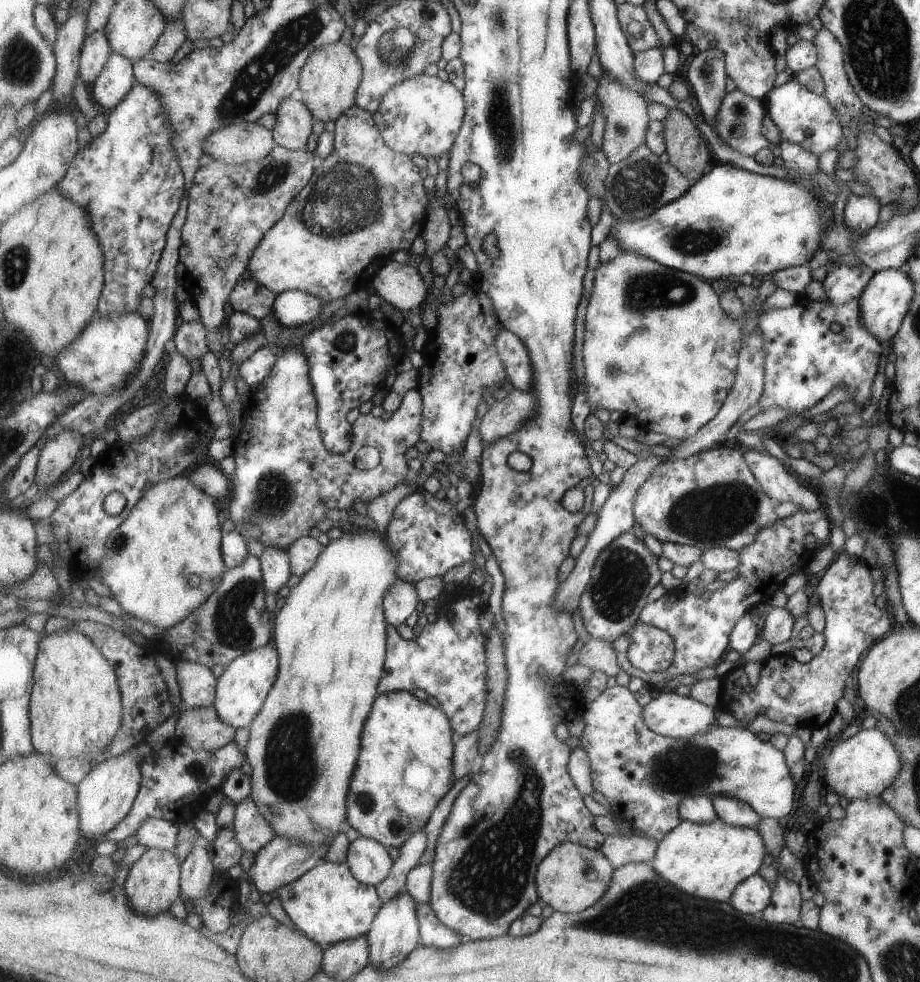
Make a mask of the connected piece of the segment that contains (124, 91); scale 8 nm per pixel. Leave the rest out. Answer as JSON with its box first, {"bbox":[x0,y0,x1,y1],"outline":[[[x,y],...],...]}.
{"bbox":[93,52,135,111],"outline":[[[112,52],[103,72],[93,82],[93,95],[97,103],[113,111],[135,86],[134,64],[119,52]]]}

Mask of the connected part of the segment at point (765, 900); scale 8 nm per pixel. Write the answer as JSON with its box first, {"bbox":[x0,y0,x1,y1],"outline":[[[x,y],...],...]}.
{"bbox":[730,873,771,915],"outline":[[[756,873],[735,890],[730,904],[739,912],[756,915],[770,903],[771,890],[769,884]]]}

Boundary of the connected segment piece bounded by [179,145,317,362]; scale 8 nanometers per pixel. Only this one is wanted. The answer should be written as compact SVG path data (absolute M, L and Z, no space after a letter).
M277 145L270 156L259 162L230 165L215 160L195 176L179 262L192 279L188 291L207 328L209 350L221 362L228 355L220 344L225 306L240 280L249 274L249 262L267 232L283 219L289 204L310 184L317 169L315 157L306 150L291 151Z

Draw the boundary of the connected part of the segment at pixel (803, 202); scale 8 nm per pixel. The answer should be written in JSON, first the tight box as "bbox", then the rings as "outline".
{"bbox":[609,163,823,281],"outline":[[[731,163],[710,168],[682,197],[642,220],[625,222],[616,218],[609,236],[621,246],[621,252],[637,252],[667,268],[684,271],[707,281],[749,274],[761,279],[787,266],[806,265],[818,249],[823,234],[823,206],[815,202],[811,190],[790,179],[760,176]]]}

